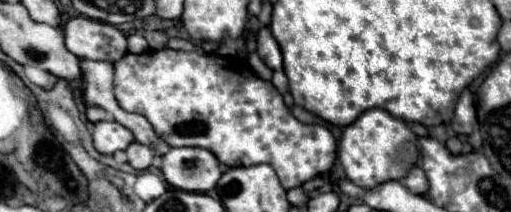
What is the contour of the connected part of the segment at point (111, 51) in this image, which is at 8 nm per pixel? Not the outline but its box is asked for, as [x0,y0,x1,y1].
[65,16,127,62]

